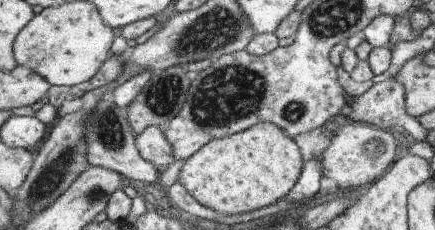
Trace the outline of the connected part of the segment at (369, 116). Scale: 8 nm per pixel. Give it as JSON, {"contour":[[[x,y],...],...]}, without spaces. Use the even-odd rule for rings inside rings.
{"contour":[[[386,79],[373,85],[361,95],[349,98],[351,121],[367,122],[385,130],[400,126],[403,128],[402,86],[393,79]]]}

